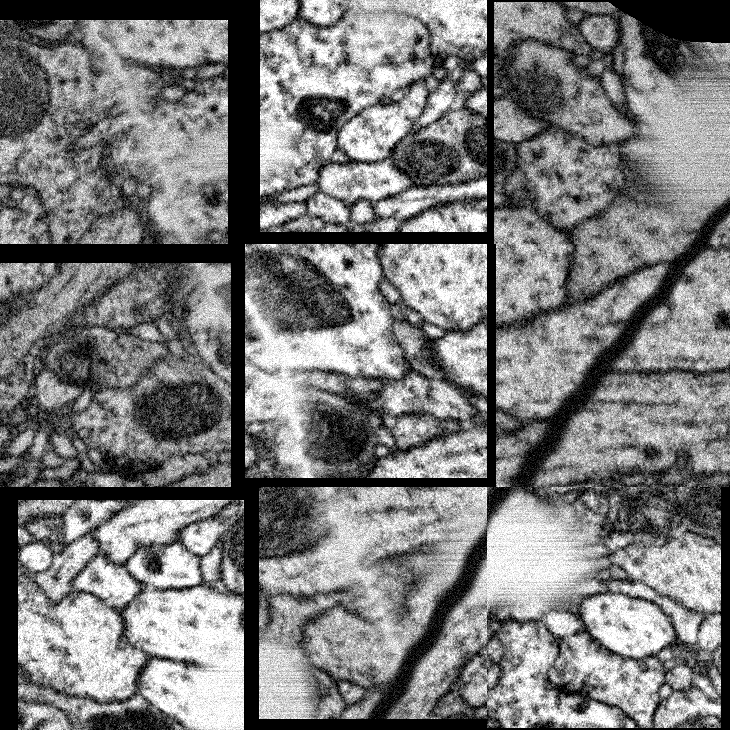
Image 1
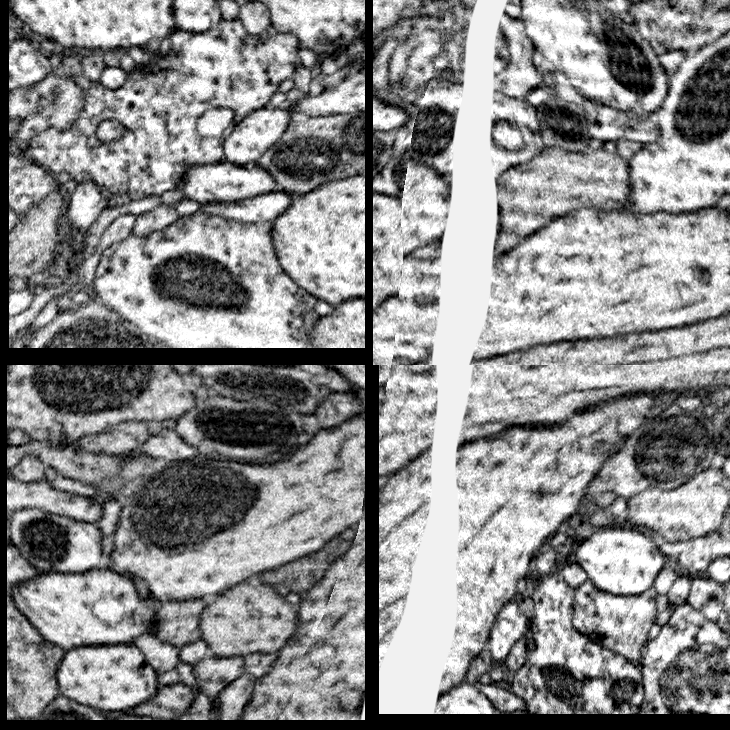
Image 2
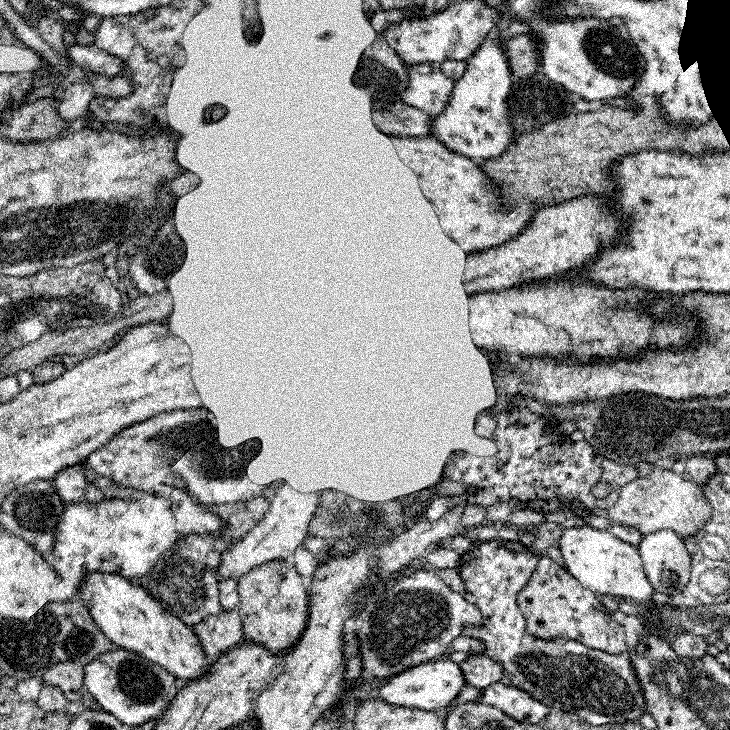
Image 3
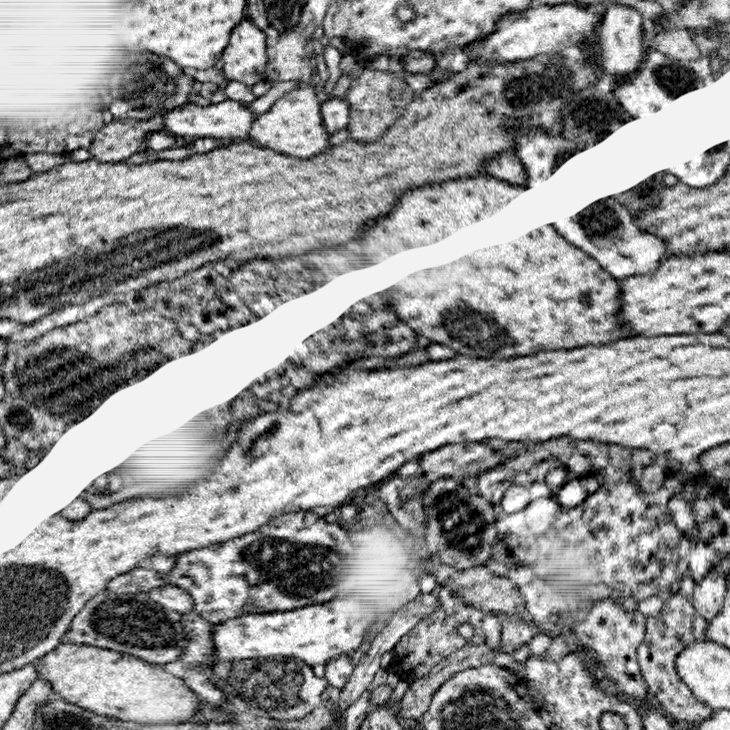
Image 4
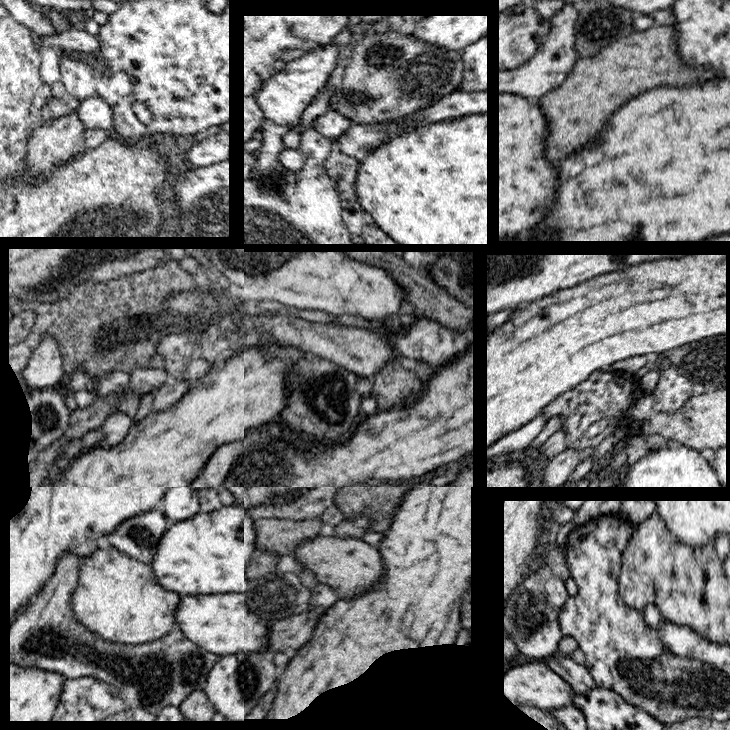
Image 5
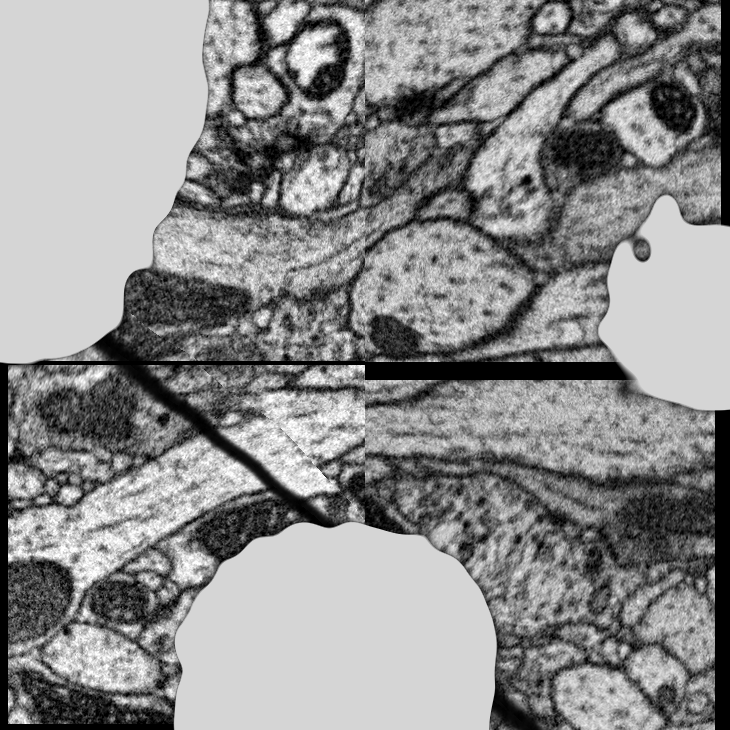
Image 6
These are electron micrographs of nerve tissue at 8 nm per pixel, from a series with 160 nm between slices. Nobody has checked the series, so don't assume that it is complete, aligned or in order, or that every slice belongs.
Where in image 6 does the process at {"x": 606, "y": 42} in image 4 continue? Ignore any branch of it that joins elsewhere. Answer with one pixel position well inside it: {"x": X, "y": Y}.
{"x": 637, "y": 37}

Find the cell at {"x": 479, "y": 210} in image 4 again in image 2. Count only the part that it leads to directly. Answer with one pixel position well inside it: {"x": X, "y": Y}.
{"x": 340, "y": 240}

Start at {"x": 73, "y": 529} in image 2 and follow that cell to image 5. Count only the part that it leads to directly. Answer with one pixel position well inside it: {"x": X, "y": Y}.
{"x": 179, "y": 503}

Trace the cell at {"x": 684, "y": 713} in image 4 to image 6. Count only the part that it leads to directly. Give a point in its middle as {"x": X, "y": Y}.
{"x": 535, "y": 677}

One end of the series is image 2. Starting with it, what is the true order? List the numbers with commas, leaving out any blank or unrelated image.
2, 1, 5, 3, 6, 4

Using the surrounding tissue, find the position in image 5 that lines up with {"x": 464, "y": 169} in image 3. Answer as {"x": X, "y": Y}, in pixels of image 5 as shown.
{"x": 545, "y": 113}

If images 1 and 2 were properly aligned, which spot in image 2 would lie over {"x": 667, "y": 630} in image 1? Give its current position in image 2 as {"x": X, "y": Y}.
{"x": 671, "y": 569}

